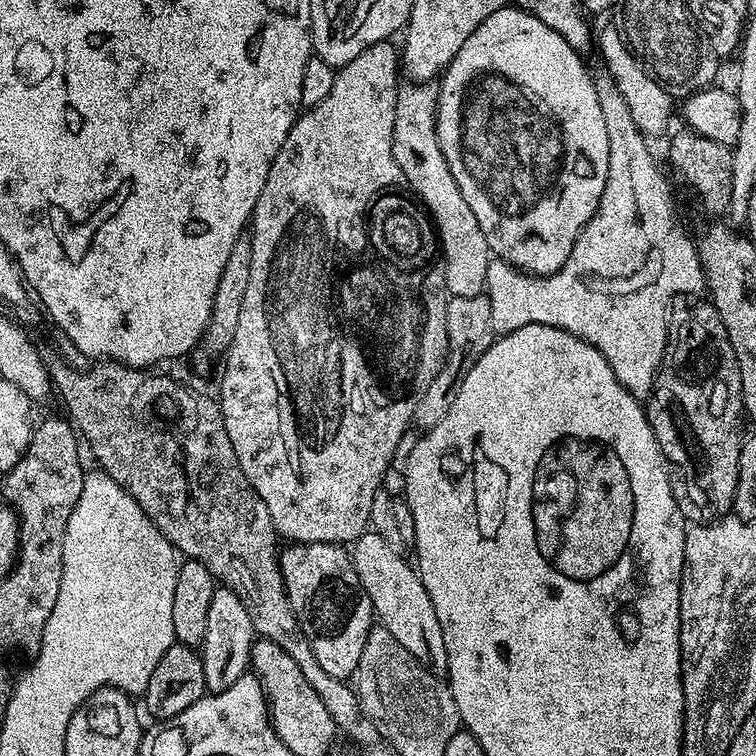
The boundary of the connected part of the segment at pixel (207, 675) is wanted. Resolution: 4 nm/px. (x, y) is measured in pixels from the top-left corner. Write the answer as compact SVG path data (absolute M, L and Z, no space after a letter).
M217 587L214 599L210 601L204 643L199 649L204 686L209 693L226 690L226 686L234 686L238 678L245 676L252 663L252 646L256 639L252 619L246 614L246 606L242 606L242 598L226 587Z

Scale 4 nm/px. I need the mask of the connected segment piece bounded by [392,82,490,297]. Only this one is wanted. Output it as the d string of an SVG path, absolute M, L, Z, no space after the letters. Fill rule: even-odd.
M404 82L396 93L394 110L394 162L406 174L406 182L416 193L416 199L431 216L442 253L444 287L451 296L478 296L485 291L490 249L474 210L462 198L454 174L442 154L436 133L436 97L438 88L432 82Z

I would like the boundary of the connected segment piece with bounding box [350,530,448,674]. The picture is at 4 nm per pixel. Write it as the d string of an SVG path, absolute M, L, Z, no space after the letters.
M371 530L364 532L350 548L352 565L362 582L362 590L372 603L372 611L379 627L390 630L394 638L414 658L428 665L433 672L440 674L448 667L446 642L442 642L442 626L438 626L438 614L434 614L434 602L422 586L420 573L411 563L404 561L405 553L389 545L381 535Z

